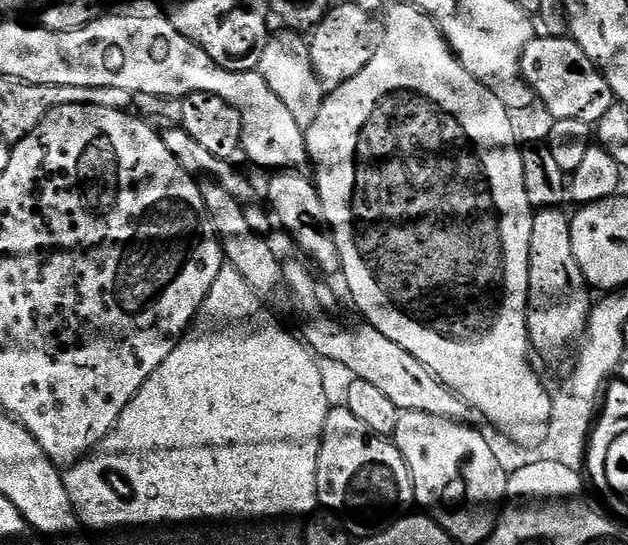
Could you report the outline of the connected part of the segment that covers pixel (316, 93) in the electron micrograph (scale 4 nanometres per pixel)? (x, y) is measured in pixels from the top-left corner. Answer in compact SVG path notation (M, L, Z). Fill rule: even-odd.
M281 30L273 31L268 37L266 46L262 50L259 74L266 78L266 86L286 102L286 110L294 114L294 118L302 126L308 125L318 114L326 95L326 85L316 75L311 62L309 41L299 31Z

